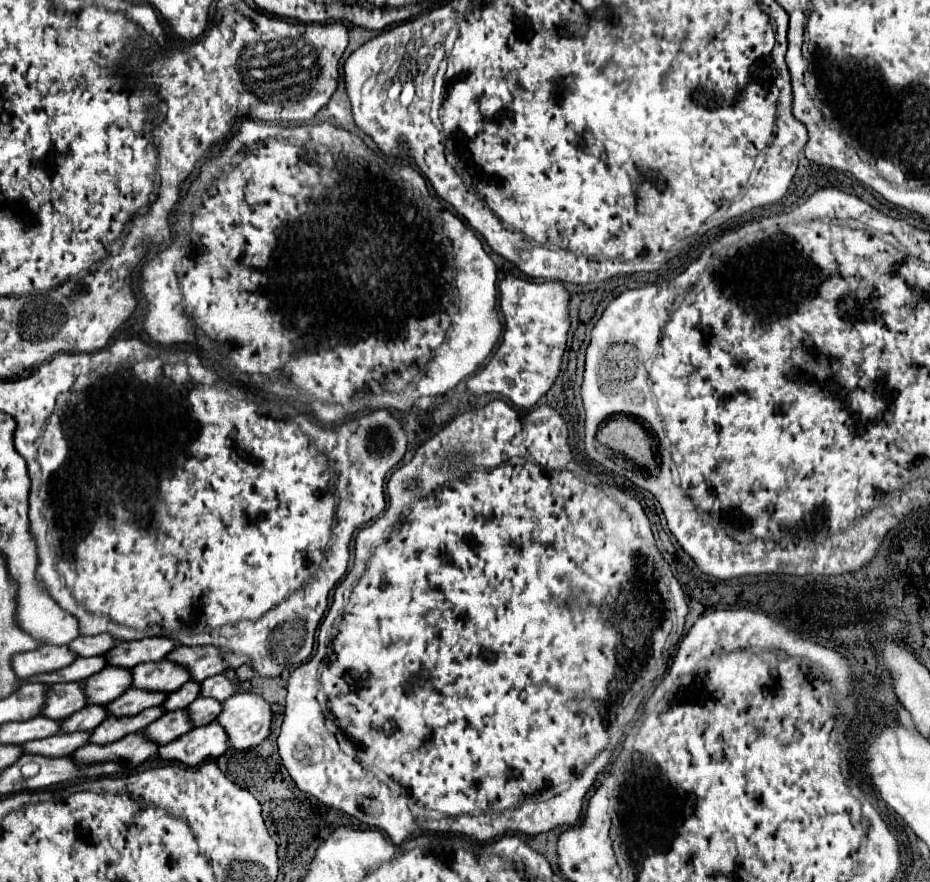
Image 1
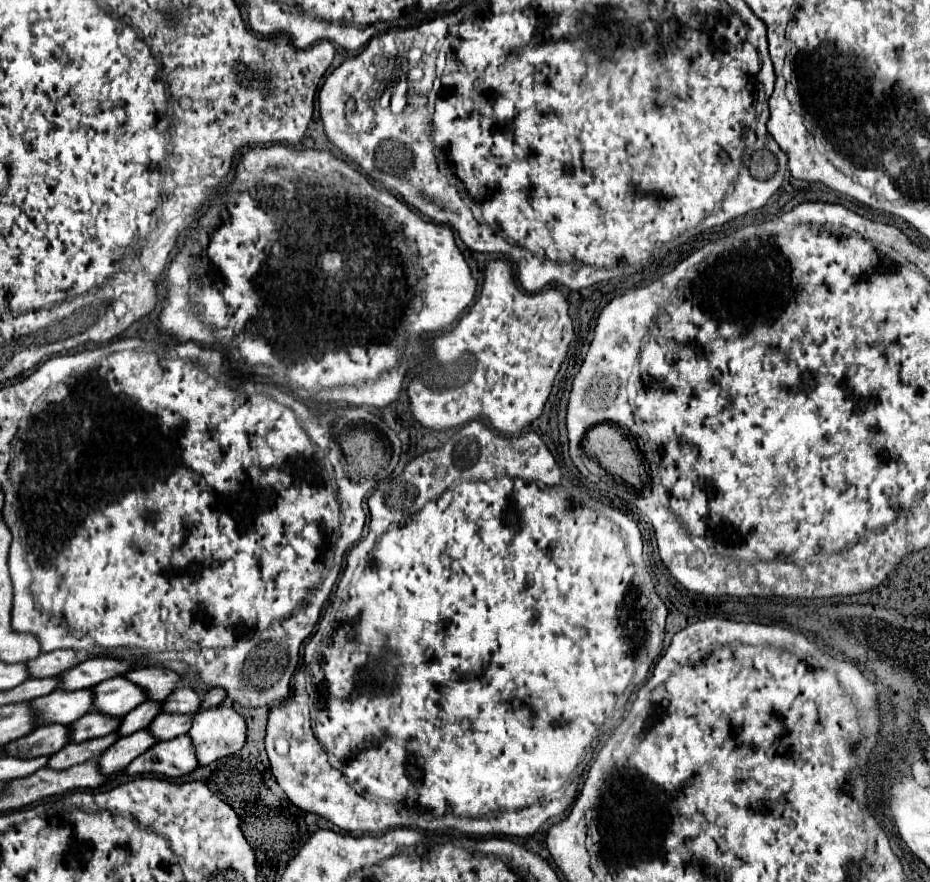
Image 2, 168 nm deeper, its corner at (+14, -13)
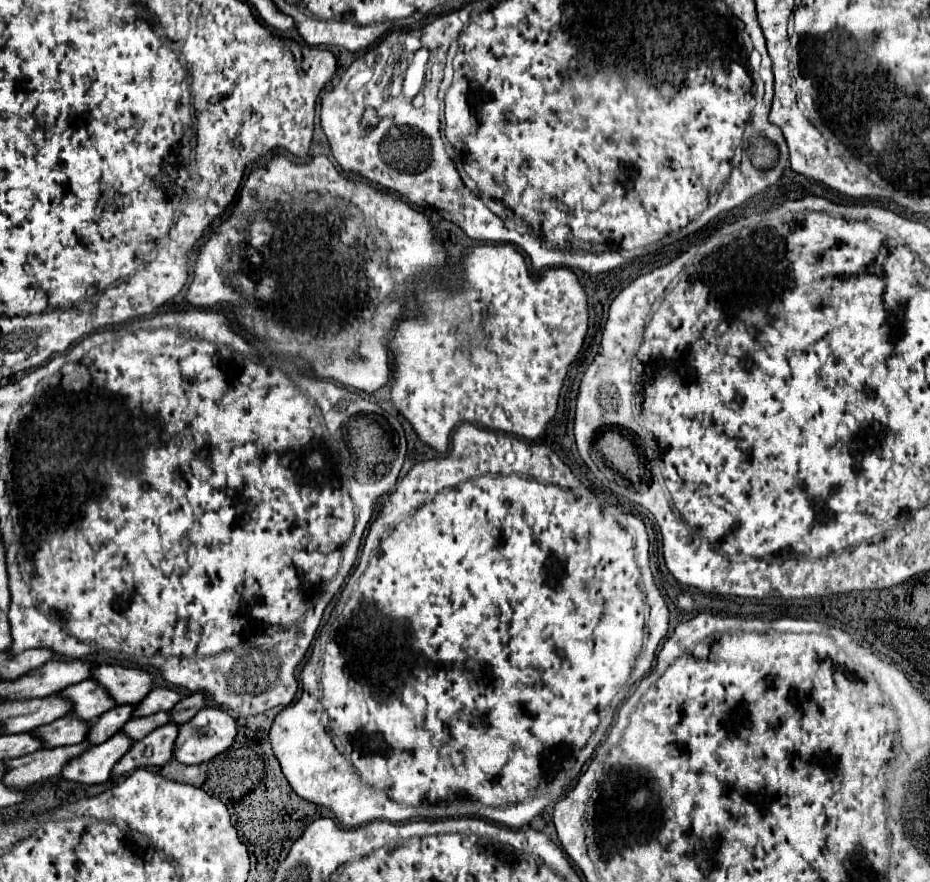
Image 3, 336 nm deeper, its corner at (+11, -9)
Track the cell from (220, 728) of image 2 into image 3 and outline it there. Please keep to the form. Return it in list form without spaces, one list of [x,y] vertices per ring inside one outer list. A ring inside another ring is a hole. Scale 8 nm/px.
[[[202,708],[192,720],[178,726],[174,758],[182,764],[200,764],[228,750],[236,736],[236,720],[220,708]]]

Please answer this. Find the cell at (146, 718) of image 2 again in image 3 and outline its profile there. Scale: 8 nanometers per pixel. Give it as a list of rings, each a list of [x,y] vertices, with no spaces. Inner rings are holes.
[[[114,706],[112,710],[104,712],[102,718],[98,718],[94,724],[88,728],[88,742],[100,744],[114,736],[130,718],[132,718],[132,708],[134,706]]]

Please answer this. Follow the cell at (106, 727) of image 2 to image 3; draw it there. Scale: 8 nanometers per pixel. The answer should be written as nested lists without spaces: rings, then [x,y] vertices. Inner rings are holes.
[[[64,716],[48,726],[40,726],[32,730],[30,734],[40,734],[40,738],[44,738],[44,748],[70,746],[70,744],[86,740],[88,726],[90,726],[88,722],[82,722],[76,716]]]

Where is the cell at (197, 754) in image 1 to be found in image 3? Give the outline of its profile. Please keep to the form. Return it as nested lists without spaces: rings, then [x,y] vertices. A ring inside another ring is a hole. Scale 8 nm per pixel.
[[[164,724],[152,730],[146,738],[134,742],[130,750],[120,758],[120,762],[112,768],[112,776],[122,776],[136,768],[146,766],[162,766],[172,760],[174,740],[176,740],[176,724]]]

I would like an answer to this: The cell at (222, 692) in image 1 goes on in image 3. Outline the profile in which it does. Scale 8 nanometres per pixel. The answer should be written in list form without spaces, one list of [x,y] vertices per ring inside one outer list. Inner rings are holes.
[[[152,688],[150,694],[138,702],[134,706],[134,716],[150,716],[150,714],[156,714],[160,710],[164,712],[170,712],[172,706],[180,700],[180,694],[174,692],[174,690],[168,690],[168,688]]]

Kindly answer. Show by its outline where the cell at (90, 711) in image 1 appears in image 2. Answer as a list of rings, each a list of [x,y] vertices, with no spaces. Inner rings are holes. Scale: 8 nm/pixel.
[[[45,724],[27,734],[25,738],[13,740],[7,744],[7,754],[17,758],[35,758],[35,756],[53,756],[63,746],[69,744],[69,726],[63,724]]]

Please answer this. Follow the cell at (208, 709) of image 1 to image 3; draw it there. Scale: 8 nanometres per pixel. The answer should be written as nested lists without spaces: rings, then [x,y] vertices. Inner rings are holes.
[[[158,712],[158,714],[152,714],[152,716],[146,716],[146,718],[130,718],[128,724],[124,724],[124,728],[120,730],[122,734],[126,734],[128,738],[132,740],[142,740],[146,734],[150,734],[156,726],[164,726],[168,724],[170,718],[168,718],[168,712]]]

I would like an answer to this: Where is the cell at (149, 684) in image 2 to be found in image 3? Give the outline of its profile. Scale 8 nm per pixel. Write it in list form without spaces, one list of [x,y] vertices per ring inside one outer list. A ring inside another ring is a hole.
[[[94,666],[92,680],[102,684],[118,706],[138,704],[152,688],[152,676],[148,672],[122,666]]]

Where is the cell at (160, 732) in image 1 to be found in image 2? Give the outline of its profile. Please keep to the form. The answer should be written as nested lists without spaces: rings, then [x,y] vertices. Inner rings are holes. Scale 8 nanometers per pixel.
[[[137,730],[129,736],[121,736],[109,750],[105,750],[105,754],[97,762],[103,770],[103,774],[111,776],[113,772],[127,768],[137,756],[141,756],[155,744],[157,744],[157,738],[153,738],[153,734],[149,734],[149,730]]]

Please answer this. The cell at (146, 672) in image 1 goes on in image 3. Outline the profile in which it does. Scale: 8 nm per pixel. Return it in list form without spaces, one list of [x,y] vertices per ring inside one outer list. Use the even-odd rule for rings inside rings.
[[[84,680],[76,686],[68,686],[58,694],[60,698],[68,698],[68,702],[72,704],[70,712],[84,722],[94,722],[100,714],[116,706],[108,692],[94,680]]]

